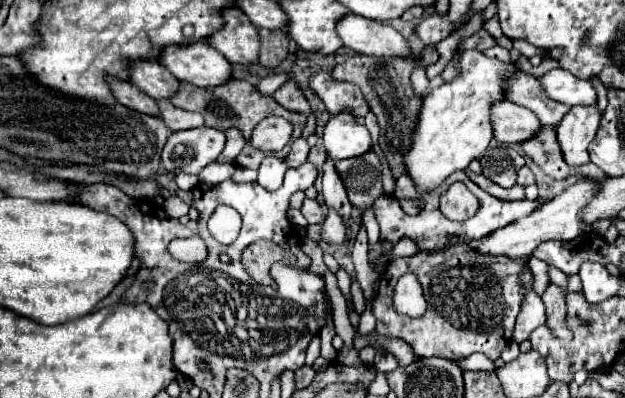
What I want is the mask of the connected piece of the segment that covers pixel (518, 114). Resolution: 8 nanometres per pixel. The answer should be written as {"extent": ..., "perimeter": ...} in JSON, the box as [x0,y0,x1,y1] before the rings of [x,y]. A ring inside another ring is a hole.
{"extent":[490,100,542,144],"perimeter":[[[508,100],[494,102],[494,106],[490,108],[490,124],[494,130],[494,138],[508,144],[532,138],[542,126],[538,118],[530,114],[530,110]]]}

